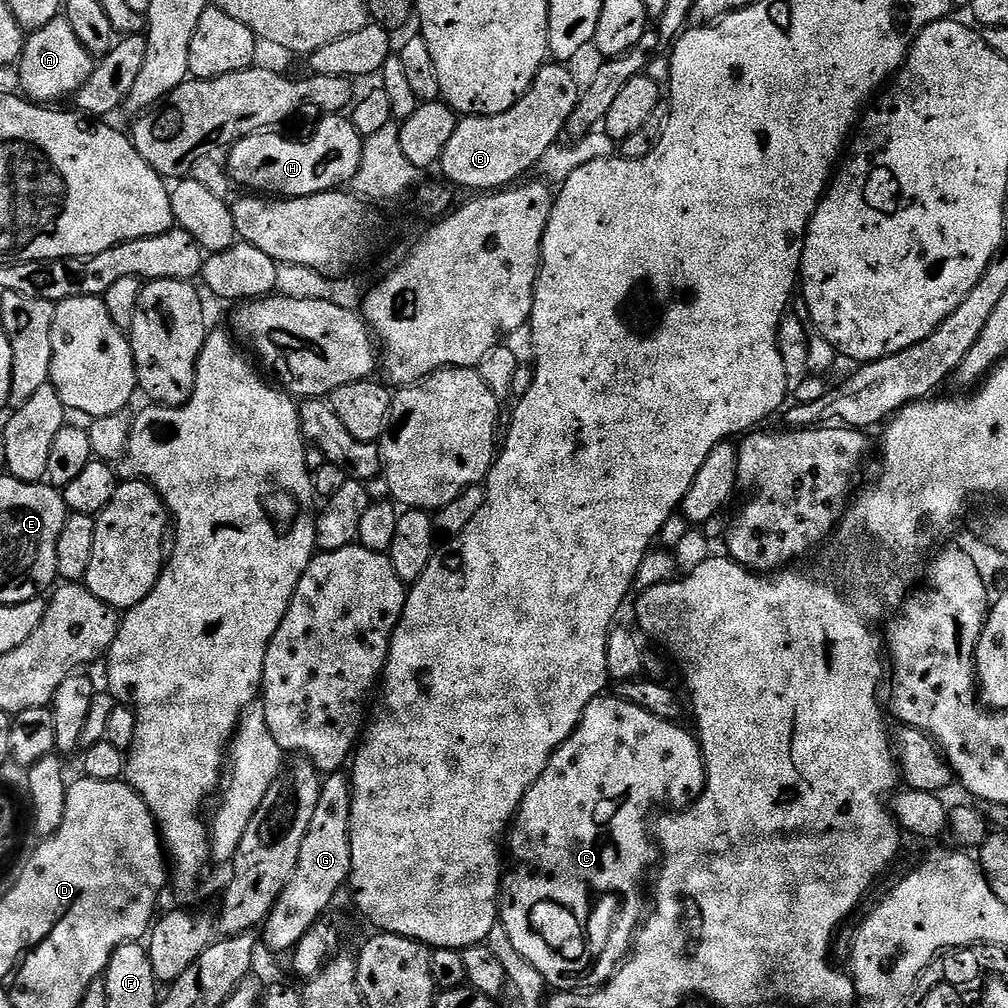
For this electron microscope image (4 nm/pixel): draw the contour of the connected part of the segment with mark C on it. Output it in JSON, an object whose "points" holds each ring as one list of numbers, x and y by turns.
{"points":[[602,694,586,706,574,734,559,750,552,755,546,770,530,786,520,804,520,811,514,817,510,828,510,844,512,840,512,865,507,865,500,881,500,898,498,901,498,920,503,924,506,934,510,934,510,942,514,942,514,950,542,974,545,985,549,989,562,992,575,992,577,990,595,990,611,980,620,965,628,958,629,951,634,943,634,937,642,923,646,912,646,900,640,893,640,883,644,880,644,871,652,860,654,840,650,835,650,820,648,815,655,804,660,804,664,799,677,800,677,805,687,806,700,797,704,792,706,773,704,770,704,756,700,753,700,742,691,731,679,728,679,723,673,722,663,716,655,716,642,706,634,706,630,702,620,699,619,695]]}

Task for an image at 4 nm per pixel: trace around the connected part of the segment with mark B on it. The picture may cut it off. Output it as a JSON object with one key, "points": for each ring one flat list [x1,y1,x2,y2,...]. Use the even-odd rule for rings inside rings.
{"points":[[560,62,545,63,524,97,514,106,510,106,510,110,493,116,463,117,457,123,446,150,442,150,442,158,438,165,439,171,444,171,445,178,449,180,447,183,457,184,460,188,473,188,473,193,476,194,487,194,515,185,519,181,516,179,523,172,531,173,532,168,542,158,542,154,561,139,560,131,563,133,567,129,568,119,576,109,576,103,580,101,581,85,576,85,576,80,568,68,571,67]]}

